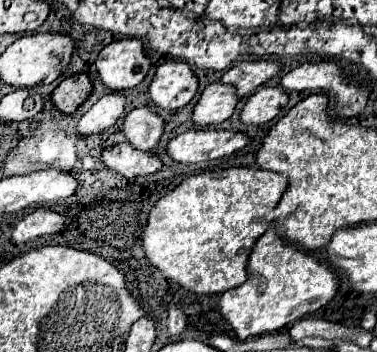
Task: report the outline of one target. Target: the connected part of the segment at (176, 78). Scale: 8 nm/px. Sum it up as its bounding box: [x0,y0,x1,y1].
[149,62,199,110]

